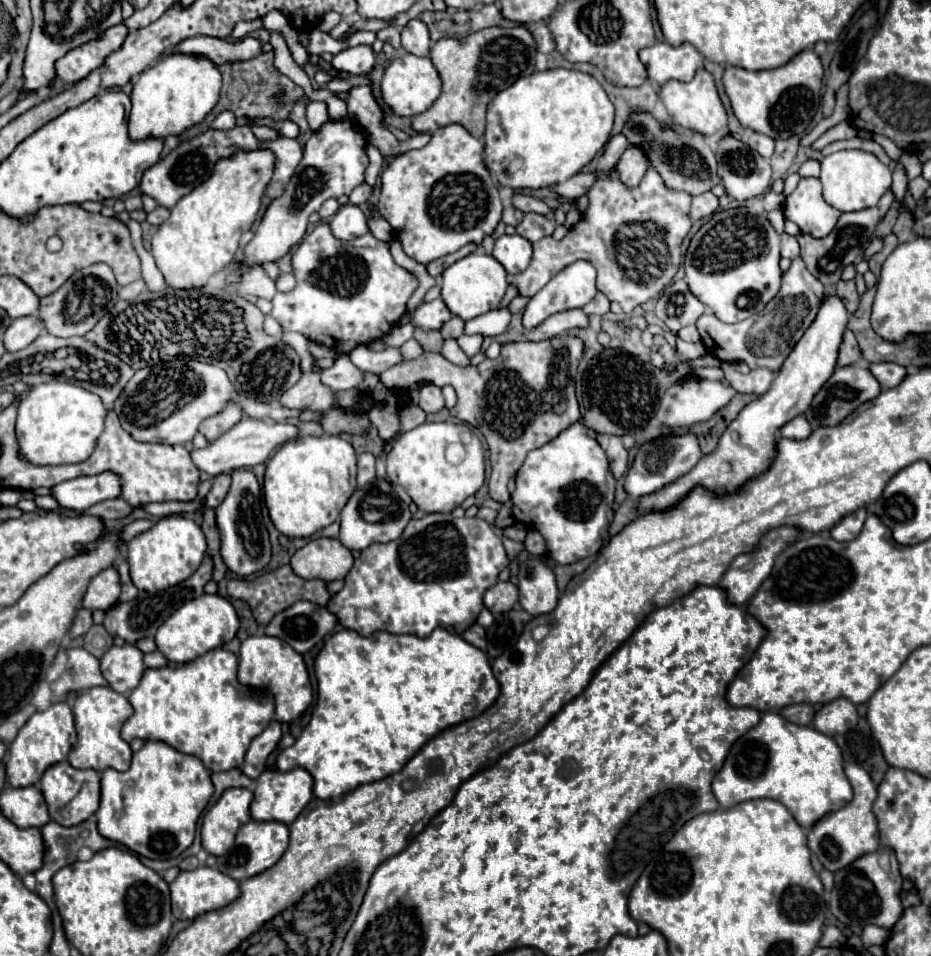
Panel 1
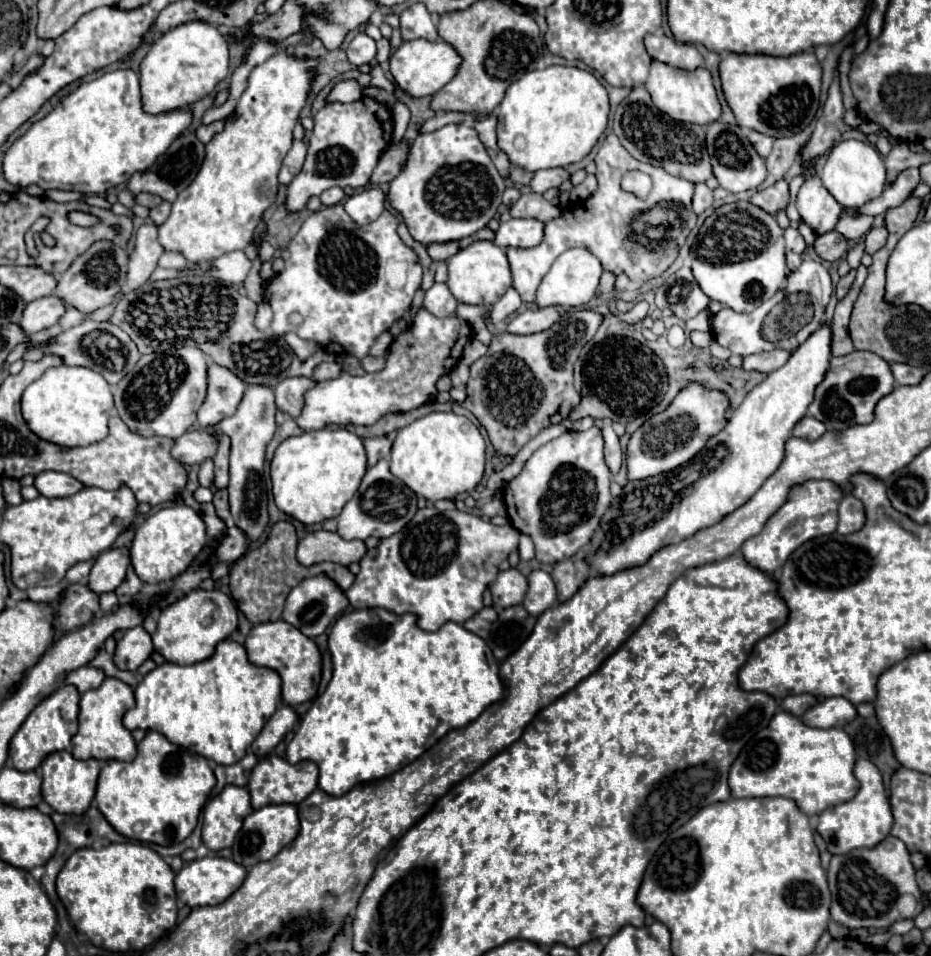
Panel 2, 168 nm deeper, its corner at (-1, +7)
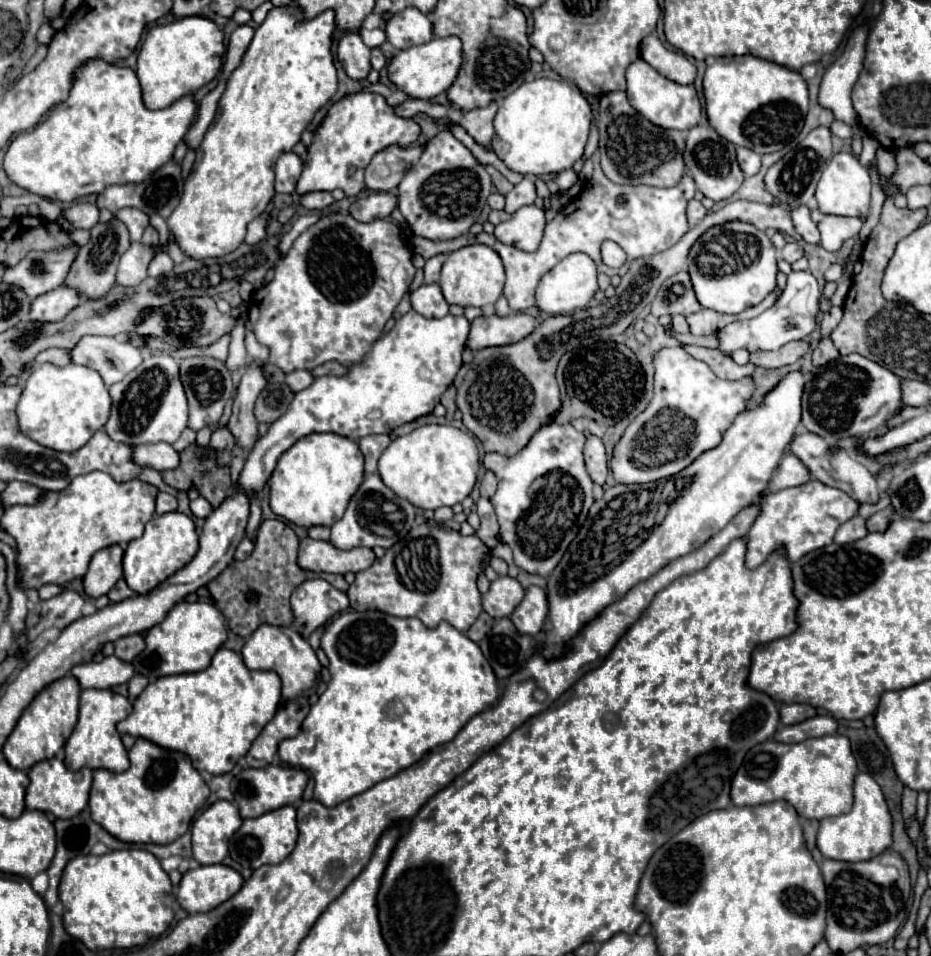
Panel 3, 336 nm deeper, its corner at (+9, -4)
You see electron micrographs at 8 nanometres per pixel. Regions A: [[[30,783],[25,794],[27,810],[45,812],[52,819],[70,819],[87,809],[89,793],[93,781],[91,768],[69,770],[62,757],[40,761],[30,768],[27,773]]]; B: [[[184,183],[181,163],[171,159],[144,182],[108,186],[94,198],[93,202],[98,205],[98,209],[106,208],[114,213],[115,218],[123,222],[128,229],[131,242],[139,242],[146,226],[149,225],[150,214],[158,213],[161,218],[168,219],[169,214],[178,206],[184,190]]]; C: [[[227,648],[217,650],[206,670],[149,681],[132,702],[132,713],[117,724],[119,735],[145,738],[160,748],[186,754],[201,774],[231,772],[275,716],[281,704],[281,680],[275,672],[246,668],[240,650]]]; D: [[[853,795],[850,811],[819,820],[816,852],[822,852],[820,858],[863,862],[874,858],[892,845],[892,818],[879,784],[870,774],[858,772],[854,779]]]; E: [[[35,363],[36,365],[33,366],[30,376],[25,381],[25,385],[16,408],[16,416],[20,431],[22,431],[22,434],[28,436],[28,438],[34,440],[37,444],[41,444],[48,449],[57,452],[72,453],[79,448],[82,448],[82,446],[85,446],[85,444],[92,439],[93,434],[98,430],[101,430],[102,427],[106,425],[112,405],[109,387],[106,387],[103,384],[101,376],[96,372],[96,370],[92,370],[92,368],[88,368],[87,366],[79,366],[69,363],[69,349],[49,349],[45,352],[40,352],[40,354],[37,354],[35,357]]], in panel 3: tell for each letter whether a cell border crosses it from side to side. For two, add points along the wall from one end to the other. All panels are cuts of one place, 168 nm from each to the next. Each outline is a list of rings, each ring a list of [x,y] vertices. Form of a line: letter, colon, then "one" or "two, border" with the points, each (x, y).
A: one
B: two, border (115, 215), (122, 207), (127, 206), (141, 209), (148, 215)
C: one
D: one
E: two, border (68, 363), (62, 367), (57, 367), (48, 362), (36, 364)

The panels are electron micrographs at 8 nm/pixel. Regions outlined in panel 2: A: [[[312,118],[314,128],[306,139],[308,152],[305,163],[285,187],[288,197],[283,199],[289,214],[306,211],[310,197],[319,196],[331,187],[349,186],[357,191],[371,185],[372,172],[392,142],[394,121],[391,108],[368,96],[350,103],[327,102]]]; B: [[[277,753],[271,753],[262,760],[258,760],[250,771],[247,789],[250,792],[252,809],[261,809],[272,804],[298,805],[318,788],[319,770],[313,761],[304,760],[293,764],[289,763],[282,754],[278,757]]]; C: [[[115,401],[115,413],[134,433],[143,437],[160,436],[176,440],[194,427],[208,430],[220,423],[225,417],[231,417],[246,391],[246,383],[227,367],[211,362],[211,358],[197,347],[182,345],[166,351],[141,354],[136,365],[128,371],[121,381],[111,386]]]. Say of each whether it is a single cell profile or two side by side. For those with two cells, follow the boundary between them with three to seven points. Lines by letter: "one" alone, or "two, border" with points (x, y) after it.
A: one
B: one
C: two, border (211, 362), (206, 370), (205, 395), (197, 410), (196, 426)

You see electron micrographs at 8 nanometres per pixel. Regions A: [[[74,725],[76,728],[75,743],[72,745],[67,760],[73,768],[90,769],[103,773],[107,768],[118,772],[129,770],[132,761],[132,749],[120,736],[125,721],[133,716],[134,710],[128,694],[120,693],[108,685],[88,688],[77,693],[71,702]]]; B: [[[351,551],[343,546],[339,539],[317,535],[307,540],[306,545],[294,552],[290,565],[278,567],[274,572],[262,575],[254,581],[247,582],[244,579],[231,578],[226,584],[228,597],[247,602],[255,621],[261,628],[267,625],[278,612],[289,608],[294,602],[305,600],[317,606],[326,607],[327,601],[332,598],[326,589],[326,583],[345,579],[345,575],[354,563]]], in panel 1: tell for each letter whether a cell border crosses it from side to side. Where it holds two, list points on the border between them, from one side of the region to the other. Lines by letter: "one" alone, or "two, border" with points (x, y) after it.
A: one
B: two, border (290, 565), (290, 568), (297, 575), (305, 579), (320, 578), (326, 582)

